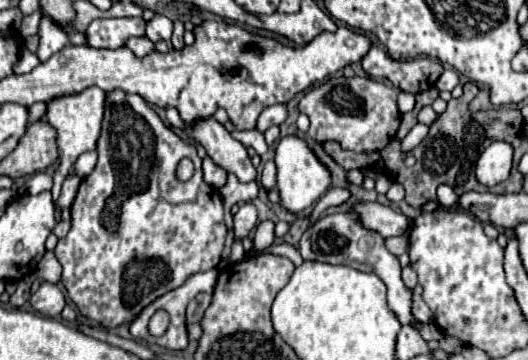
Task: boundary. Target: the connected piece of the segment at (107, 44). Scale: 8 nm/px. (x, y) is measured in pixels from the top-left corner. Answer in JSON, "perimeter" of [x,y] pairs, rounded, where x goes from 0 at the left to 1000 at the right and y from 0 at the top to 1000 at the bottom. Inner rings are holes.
{"perimeter":[[[269,50],[174,56],[163,78],[167,122],[178,133],[227,133],[250,100],[273,100],[277,61]]]}

